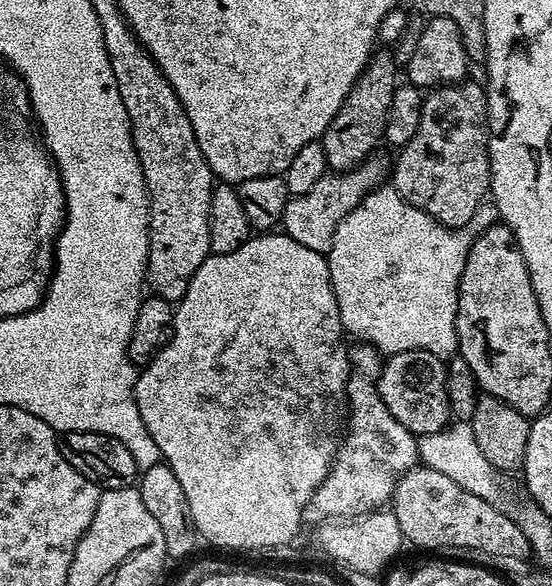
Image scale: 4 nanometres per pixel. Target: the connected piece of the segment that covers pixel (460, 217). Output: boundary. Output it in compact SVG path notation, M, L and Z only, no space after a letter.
M472 80L452 82L450 86L434 87L424 97L421 124L417 136L398 151L399 159L393 162L393 185L397 193L409 204L421 208L441 224L462 228L469 224L473 212L488 197L491 189L491 161L489 160L489 123L487 121L487 92Z

